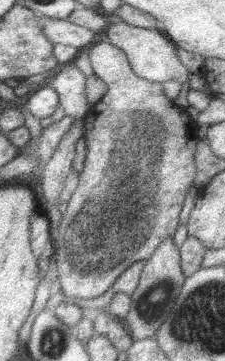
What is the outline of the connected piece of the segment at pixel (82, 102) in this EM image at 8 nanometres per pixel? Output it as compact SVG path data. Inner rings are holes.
M74 64L58 66L58 72L52 78L48 78L46 84L56 90L66 118L84 118L88 114L90 108L84 92L86 76Z

